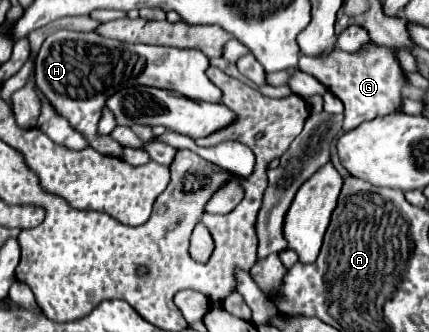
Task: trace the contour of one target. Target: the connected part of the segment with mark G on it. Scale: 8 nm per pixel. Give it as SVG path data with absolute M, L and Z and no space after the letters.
M376 44L366 46L358 54L346 54L342 50L332 50L326 58L308 58L300 56L298 70L314 76L322 82L338 100L344 104L344 122L342 130L352 130L366 120L376 116L386 116L390 112L398 112L400 106L400 90L406 84L402 68L394 58L390 48L380 48Z

